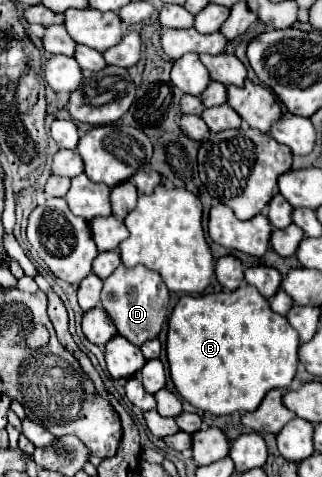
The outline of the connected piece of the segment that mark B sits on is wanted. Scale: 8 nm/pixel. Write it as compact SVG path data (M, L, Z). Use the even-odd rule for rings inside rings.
M250 285L236 291L220 291L210 295L184 295L174 307L168 321L168 365L170 377L178 393L202 411L214 415L230 415L234 411L254 411L264 395L276 387L290 387L298 367L298 333L286 317L274 313L270 303Z

